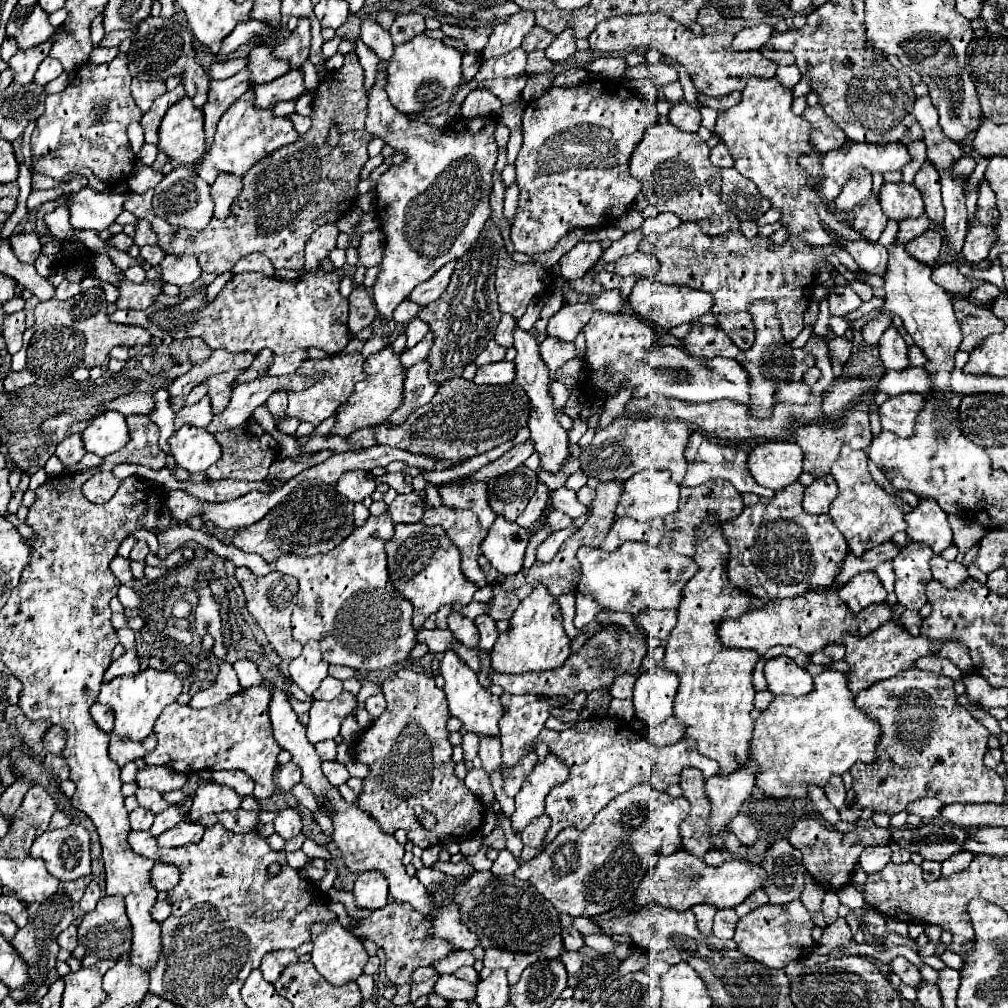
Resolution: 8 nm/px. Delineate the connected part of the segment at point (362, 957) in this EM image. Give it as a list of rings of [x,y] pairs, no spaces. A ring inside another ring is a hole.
[[[339,921],[315,923],[311,927],[311,943],[313,943],[311,963],[335,987],[341,987],[347,981],[355,981],[363,973],[363,967],[369,959],[369,955],[367,955],[365,947],[361,945],[361,941],[349,929],[345,929]]]

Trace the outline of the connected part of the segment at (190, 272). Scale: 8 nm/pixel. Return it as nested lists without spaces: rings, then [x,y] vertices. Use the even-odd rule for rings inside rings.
[[[165,255],[165,259],[159,263],[161,275],[167,283],[173,285],[191,285],[201,277],[201,267],[193,255]]]

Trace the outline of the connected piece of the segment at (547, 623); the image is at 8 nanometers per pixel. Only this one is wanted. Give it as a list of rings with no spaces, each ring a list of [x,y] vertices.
[[[539,585],[513,613],[509,619],[509,629],[499,635],[495,647],[491,649],[491,667],[495,673],[529,673],[529,671],[545,671],[557,669],[571,655],[571,639],[563,629],[561,611],[555,603],[555,597]]]

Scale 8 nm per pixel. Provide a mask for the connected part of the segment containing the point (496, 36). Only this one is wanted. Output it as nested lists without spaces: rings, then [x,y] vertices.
[[[521,11],[513,17],[509,17],[507,21],[503,21],[501,25],[495,25],[493,33],[489,37],[489,43],[481,51],[481,61],[487,61],[489,57],[505,55],[505,53],[513,51],[515,47],[519,47],[523,37],[531,31],[533,25],[535,25],[535,19],[529,11]]]

